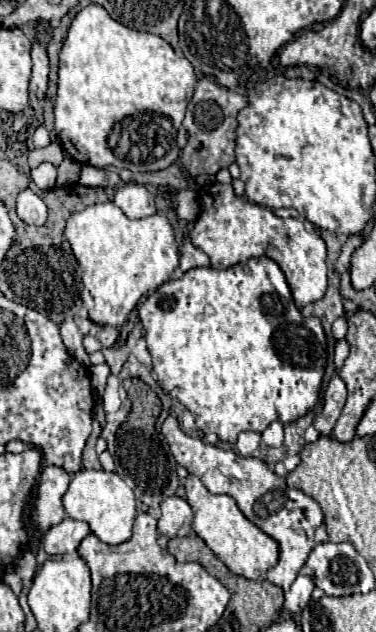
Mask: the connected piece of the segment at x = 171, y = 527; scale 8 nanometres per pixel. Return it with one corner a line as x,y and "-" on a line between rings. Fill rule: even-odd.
171,496
161,504
161,518
157,524
157,532
165,538
189,536
193,522
193,510
185,498

